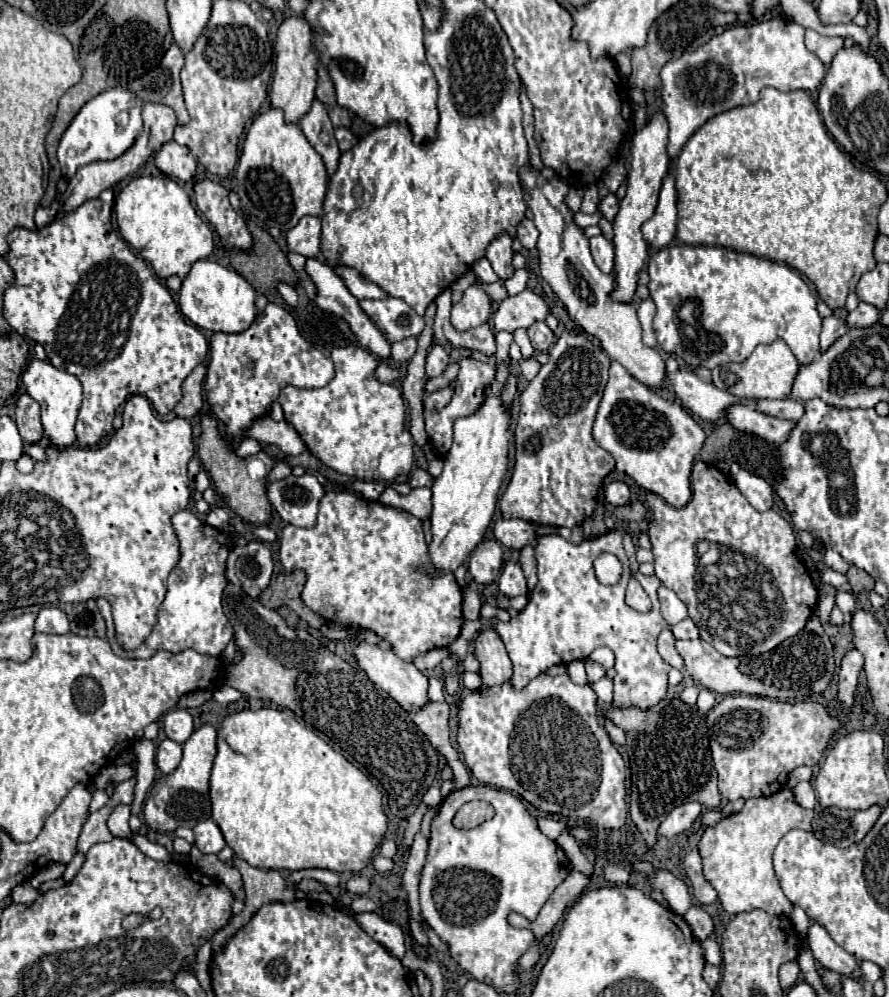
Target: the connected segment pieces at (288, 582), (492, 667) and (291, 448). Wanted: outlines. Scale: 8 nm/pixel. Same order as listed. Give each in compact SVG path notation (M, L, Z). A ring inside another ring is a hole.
M293 571L291 575L281 573L271 579L271 585L261 593L259 603L269 607L269 609L279 609L283 603L289 605L309 627L319 629L323 625L323 617L319 617L315 611L311 611L303 601L301 601L301 589L305 585L305 573L303 571Z
M493 627L483 629L477 635L475 653L477 653L479 663L481 663L479 675L483 677L485 687L501 685L501 683L511 679L511 675L513 675L511 659L509 659L507 651L505 651L505 645L503 645L501 637L497 635L497 631Z
M261 417L253 423L253 429L243 433L245 437L253 437L259 443L277 445L285 455L299 455L305 451L303 439L297 435L297 431L287 421L273 421L271 417Z

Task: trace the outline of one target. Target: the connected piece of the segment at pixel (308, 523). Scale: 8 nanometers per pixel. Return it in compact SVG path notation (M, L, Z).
M313 475L293 477L267 485L269 503L277 509L279 517L297 527L315 527L319 501L325 495L323 487Z

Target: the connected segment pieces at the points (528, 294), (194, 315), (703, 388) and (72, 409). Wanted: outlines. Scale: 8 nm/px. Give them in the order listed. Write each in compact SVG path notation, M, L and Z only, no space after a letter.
M525 289L519 295L507 297L499 303L499 309L493 315L495 331L513 333L519 327L531 327L537 321L545 321L549 315L549 305L533 289Z
M201 259L193 263L191 271L183 279L179 291L179 309L193 325L201 329L221 333L241 333L257 317L255 295L257 295L255 289L237 271L231 271L215 261Z
M683 369L677 373L667 373L665 379L669 379L667 385L673 387L681 403L707 421L717 421L725 415L729 405L741 403L735 395L717 389L713 383L703 383L695 373Z
M33 359L27 367L27 371L23 373L23 385L25 385L25 391L41 405L41 425L43 425L43 431L45 431L49 443L59 449L75 445L77 443L77 435L75 435L77 411L79 411L81 399L83 399L79 379L75 375L69 375L67 371L55 369L49 361Z

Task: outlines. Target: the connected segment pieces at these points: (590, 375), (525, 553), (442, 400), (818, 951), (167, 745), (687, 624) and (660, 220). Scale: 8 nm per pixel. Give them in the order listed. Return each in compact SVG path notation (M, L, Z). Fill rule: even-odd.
M563 333L549 353L551 361L541 365L537 377L529 381L527 389L521 393L521 409L515 427L515 467L509 487L499 499L499 509L503 519L519 517L539 525L575 527L591 517L597 507L597 493L603 487L603 479L615 469L613 455L601 449L591 435L595 413L609 379L611 359L581 333Z
M523 547L519 555L519 563L523 567L523 573L527 577L527 587L529 593L537 585L537 559L535 559L535 549L533 547Z
M445 387L441 391L435 391L435 393L427 395L425 409L429 409L429 411L441 411L451 401L451 397L453 397L453 389L451 387Z
M811 923L809 927L809 933L807 933L807 943L815 955L815 959L831 969L831 971L837 971L839 975L843 977L849 977L849 979L857 979L861 977L861 969L859 969L859 963L855 957L851 957L847 951L843 951L831 937L829 933L819 925L819 923Z
M165 739L159 747L157 747L157 765L161 769L161 773L169 775L179 767L181 761L181 745L177 741Z
M689 617L679 621L677 625L673 625L671 631L677 639L699 639L699 629L695 627L695 623Z
M673 167L663 179L661 193L659 193L659 205L649 221L641 227L645 239L653 249L661 249L669 245L669 241L675 237L677 229L677 189L675 189L675 177Z

